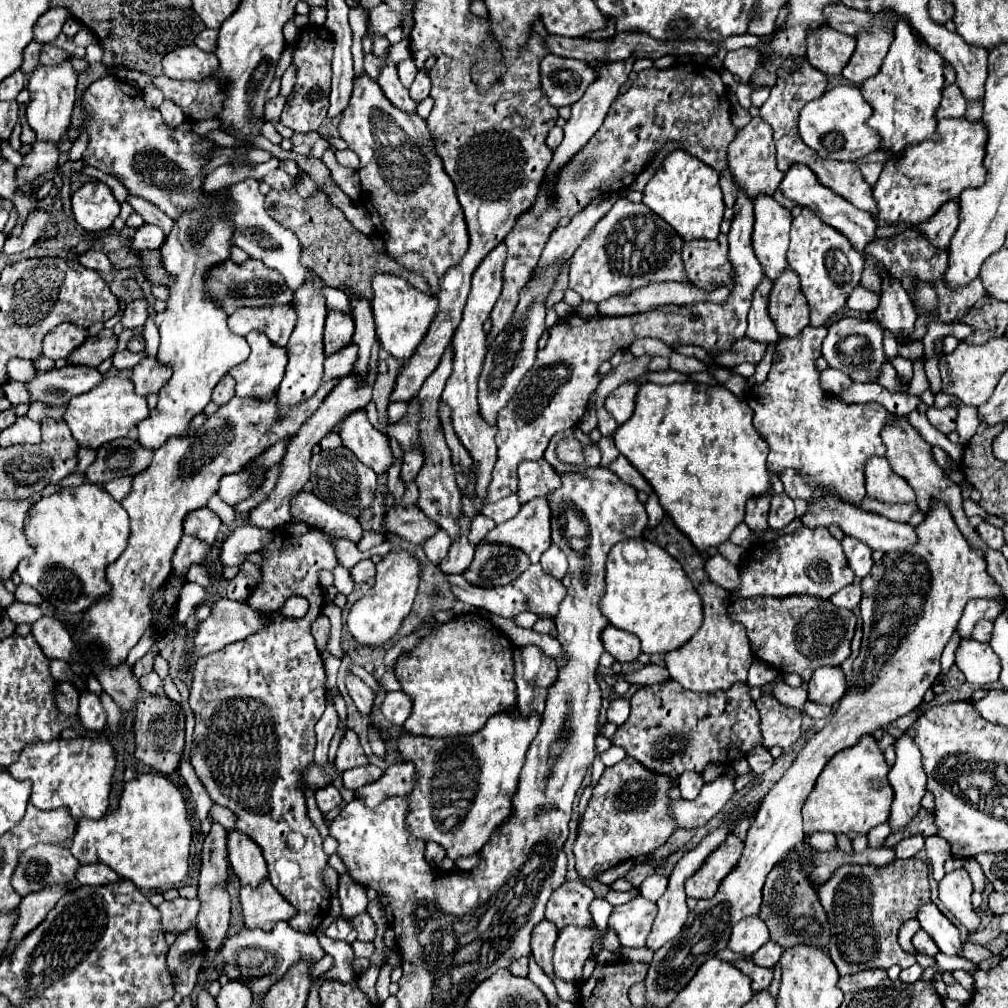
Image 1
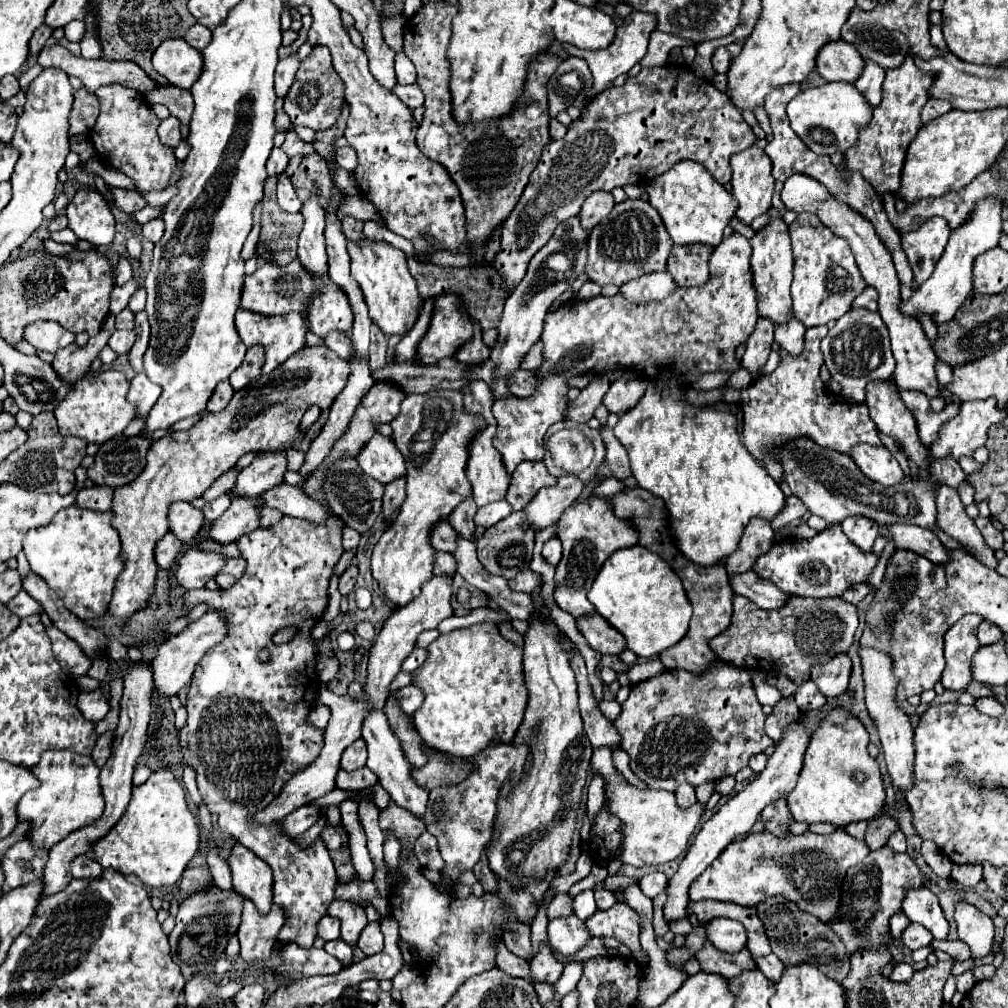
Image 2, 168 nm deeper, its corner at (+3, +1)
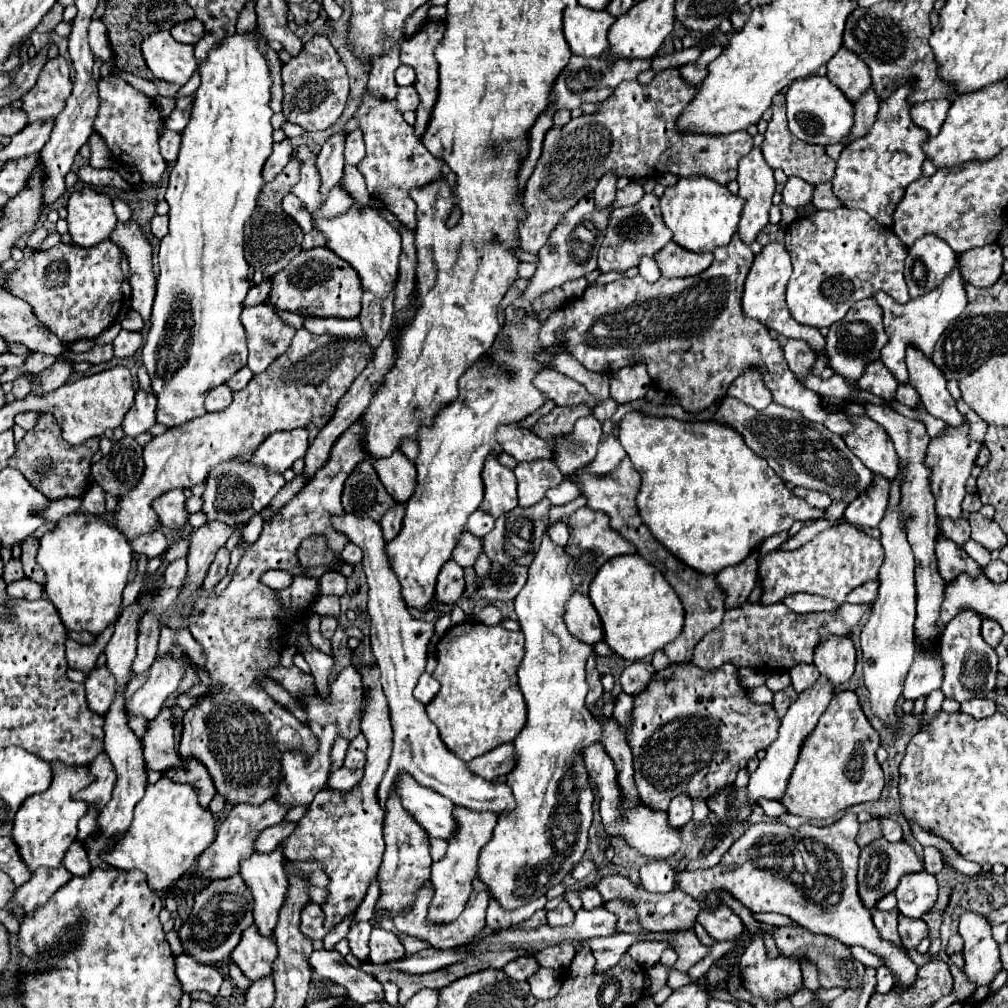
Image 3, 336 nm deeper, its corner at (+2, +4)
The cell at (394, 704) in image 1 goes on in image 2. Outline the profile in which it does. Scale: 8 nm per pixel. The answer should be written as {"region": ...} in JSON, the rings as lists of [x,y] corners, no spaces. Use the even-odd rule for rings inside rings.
{"region":[[[408,685],[408,687],[402,687],[396,693],[396,701],[398,701],[398,705],[402,707],[402,711],[406,715],[412,715],[420,707],[420,703],[424,701],[424,695],[422,695],[422,691],[418,687]]]}

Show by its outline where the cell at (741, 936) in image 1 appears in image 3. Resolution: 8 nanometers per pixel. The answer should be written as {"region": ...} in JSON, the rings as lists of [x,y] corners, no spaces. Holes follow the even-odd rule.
{"region":[[[719,904],[715,910],[701,910],[697,916],[697,922],[709,932],[709,936],[717,942],[721,940],[737,940],[743,932],[743,922],[741,918],[727,906],[727,904]]]}

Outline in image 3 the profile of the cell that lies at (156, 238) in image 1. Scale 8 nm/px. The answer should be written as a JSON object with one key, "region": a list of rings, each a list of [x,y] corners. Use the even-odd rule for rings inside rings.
{"region":[[[165,214],[165,216],[155,216],[155,218],[151,220],[151,232],[153,232],[153,236],[163,238],[163,236],[169,232],[167,226],[169,226],[169,216],[167,216],[167,214]]]}

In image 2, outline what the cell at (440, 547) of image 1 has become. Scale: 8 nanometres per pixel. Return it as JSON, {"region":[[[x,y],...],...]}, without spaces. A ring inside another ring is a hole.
{"region":[[[438,551],[434,555],[434,575],[454,575],[456,571],[456,561],[450,553],[444,553],[444,551]]]}

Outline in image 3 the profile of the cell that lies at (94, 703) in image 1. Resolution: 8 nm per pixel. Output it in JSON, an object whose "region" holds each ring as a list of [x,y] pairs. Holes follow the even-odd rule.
{"region":[[[107,666],[95,668],[93,672],[87,674],[85,692],[87,692],[89,708],[93,708],[93,712],[103,716],[109,710],[109,706],[117,694],[117,682]]]}

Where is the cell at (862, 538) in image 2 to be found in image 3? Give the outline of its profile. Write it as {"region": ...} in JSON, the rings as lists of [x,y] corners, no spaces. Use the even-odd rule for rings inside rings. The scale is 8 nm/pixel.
{"region":[[[875,476],[873,484],[847,506],[845,518],[849,520],[849,524],[853,524],[859,530],[877,526],[889,502],[889,488],[889,480],[885,480],[883,476]]]}

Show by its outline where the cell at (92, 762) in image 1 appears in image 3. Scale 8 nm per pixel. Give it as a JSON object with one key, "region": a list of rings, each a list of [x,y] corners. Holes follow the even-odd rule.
{"region":[[[51,764],[53,766],[53,782],[47,792],[29,796],[13,820],[13,842],[17,844],[21,860],[27,864],[27,868],[33,872],[39,866],[47,868],[59,868],[65,856],[65,850],[71,846],[71,842],[77,836],[77,822],[85,816],[87,804],[79,800],[71,800],[71,792],[85,788],[91,784],[91,776],[87,768],[75,768],[65,764]]]}

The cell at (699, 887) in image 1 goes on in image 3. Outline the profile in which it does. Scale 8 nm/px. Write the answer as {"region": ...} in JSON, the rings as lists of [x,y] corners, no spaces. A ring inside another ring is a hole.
{"region":[[[847,810],[835,824],[825,828],[803,824],[799,830],[793,830],[779,822],[753,824],[733,842],[717,866],[695,872],[681,870],[677,872],[677,884],[679,890],[693,898],[723,888],[751,912],[777,912],[799,922],[813,934],[831,936],[845,946],[863,946],[881,958],[883,966],[893,972],[893,988],[907,990],[915,984],[919,968],[913,964],[905,948],[879,936],[871,920],[871,910],[863,906],[857,892],[857,860],[861,852],[855,844],[857,830],[859,822],[853,810]],[[825,880],[827,892],[821,892]]]}

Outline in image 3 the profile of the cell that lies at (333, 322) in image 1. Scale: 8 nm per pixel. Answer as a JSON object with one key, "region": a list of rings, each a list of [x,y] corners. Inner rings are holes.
{"region":[[[313,248],[309,252],[299,252],[291,264],[281,270],[273,280],[273,292],[267,304],[281,310],[299,312],[303,316],[337,316],[337,318],[357,318],[361,312],[361,278],[357,272],[341,260],[329,248]]]}

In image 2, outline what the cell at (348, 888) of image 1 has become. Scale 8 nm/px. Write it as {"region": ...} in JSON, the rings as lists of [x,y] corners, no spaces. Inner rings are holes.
{"region":[[[336,899],[332,901],[328,915],[338,917],[342,923],[342,939],[348,945],[356,945],[356,939],[360,935],[360,931],[366,927],[368,919],[366,919],[366,911],[362,905],[352,903],[352,901],[344,901],[344,899]]]}

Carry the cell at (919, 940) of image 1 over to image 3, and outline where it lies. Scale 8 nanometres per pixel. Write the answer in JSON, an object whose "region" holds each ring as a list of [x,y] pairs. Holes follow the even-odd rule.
{"region":[[[899,916],[899,936],[901,936],[901,942],[907,950],[913,950],[923,938],[927,938],[927,924],[919,918],[905,918],[905,916]]]}

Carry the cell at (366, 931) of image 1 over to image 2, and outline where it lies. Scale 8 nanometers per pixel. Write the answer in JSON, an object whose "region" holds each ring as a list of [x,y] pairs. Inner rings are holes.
{"region":[[[370,921],[364,931],[360,933],[360,939],[358,939],[358,947],[366,953],[366,955],[376,955],[382,951],[384,943],[382,943],[382,933],[380,933],[380,925],[378,921]]]}

